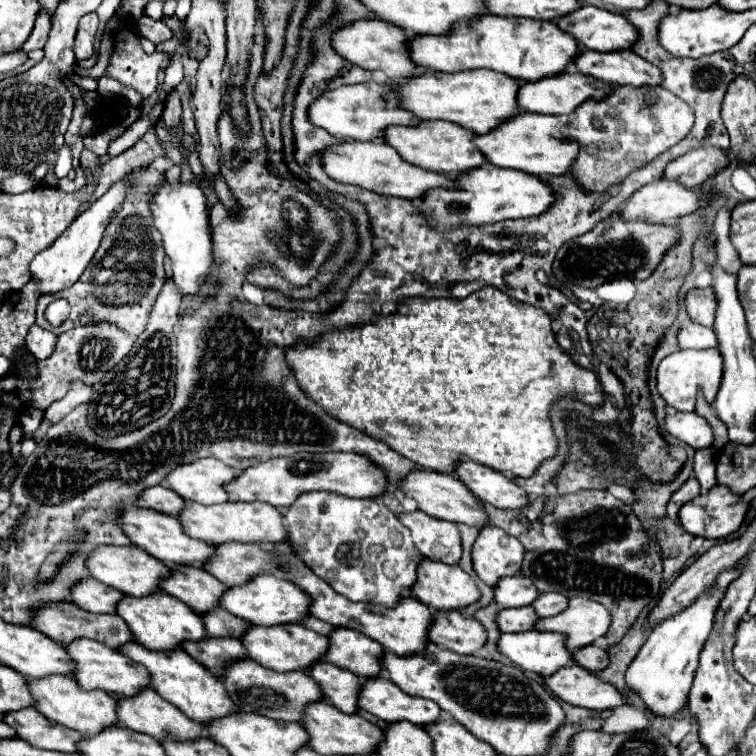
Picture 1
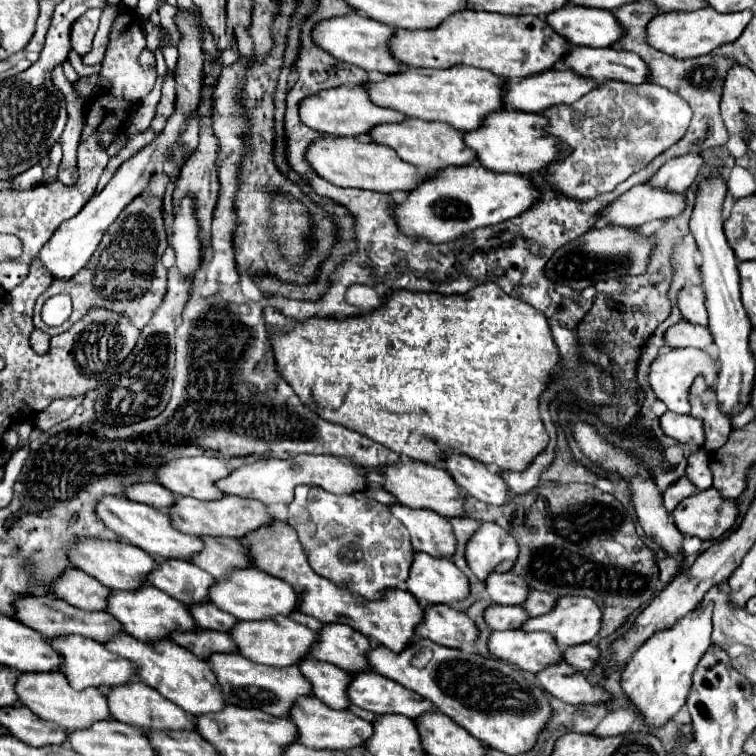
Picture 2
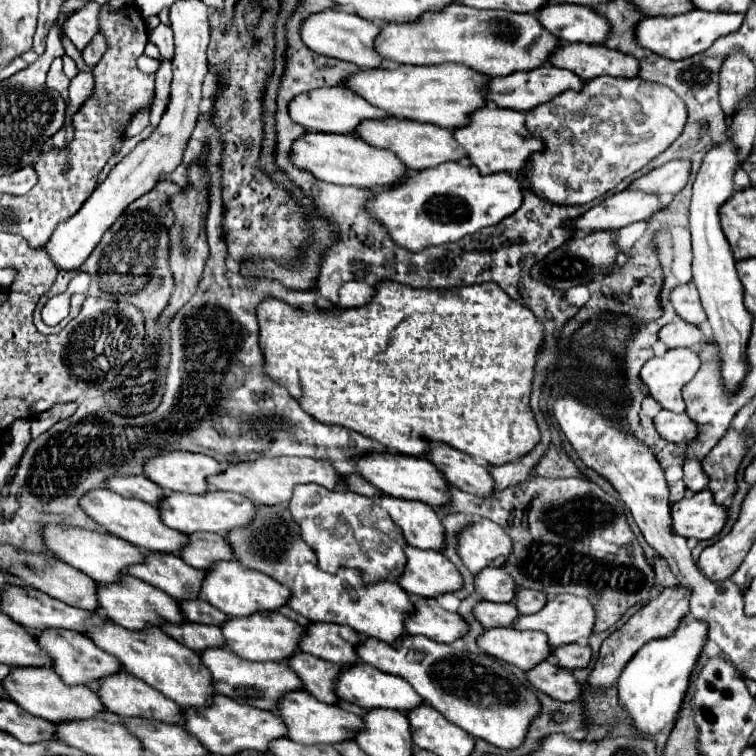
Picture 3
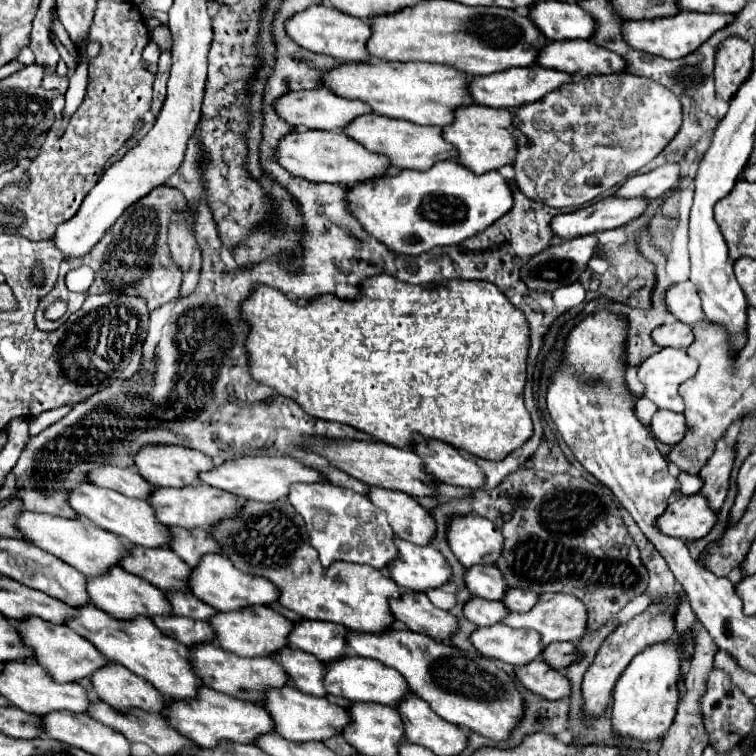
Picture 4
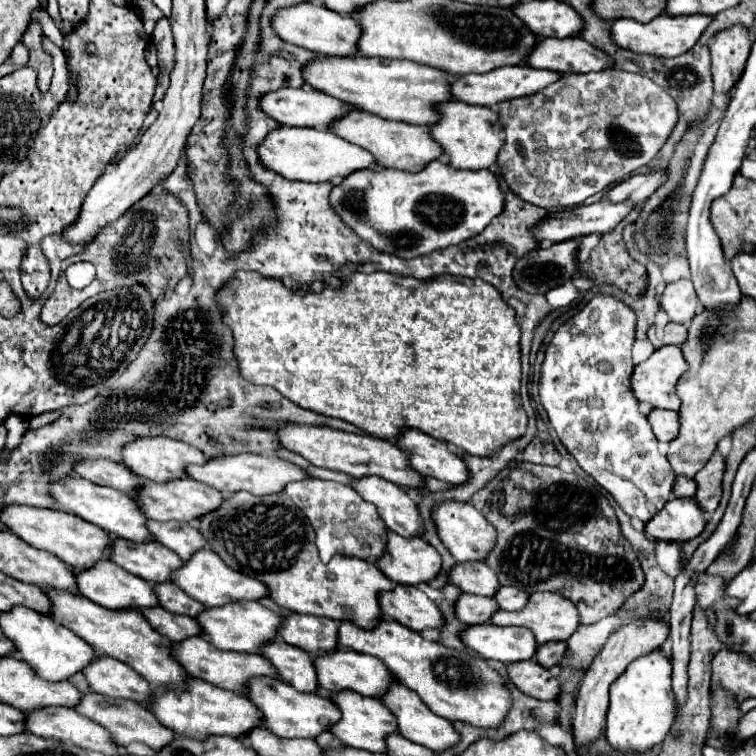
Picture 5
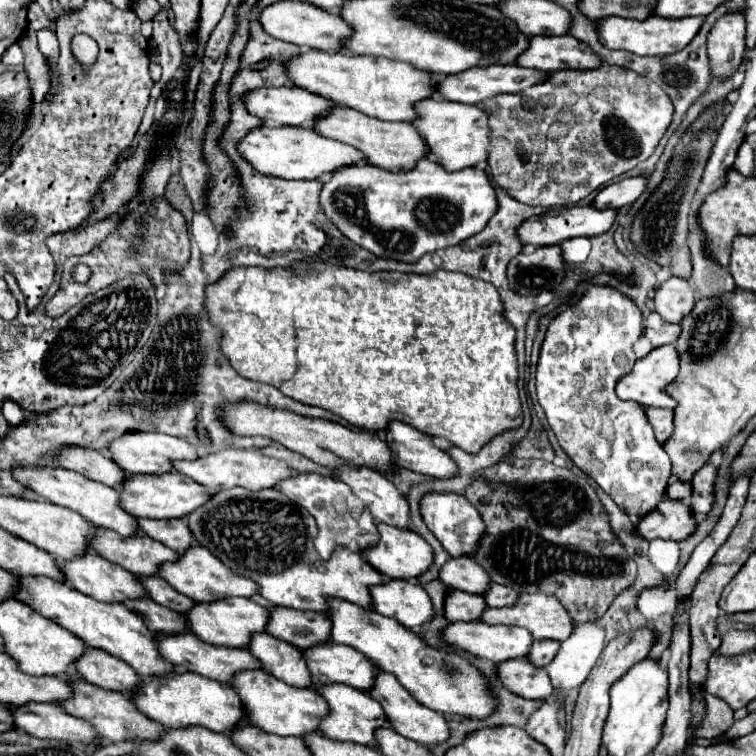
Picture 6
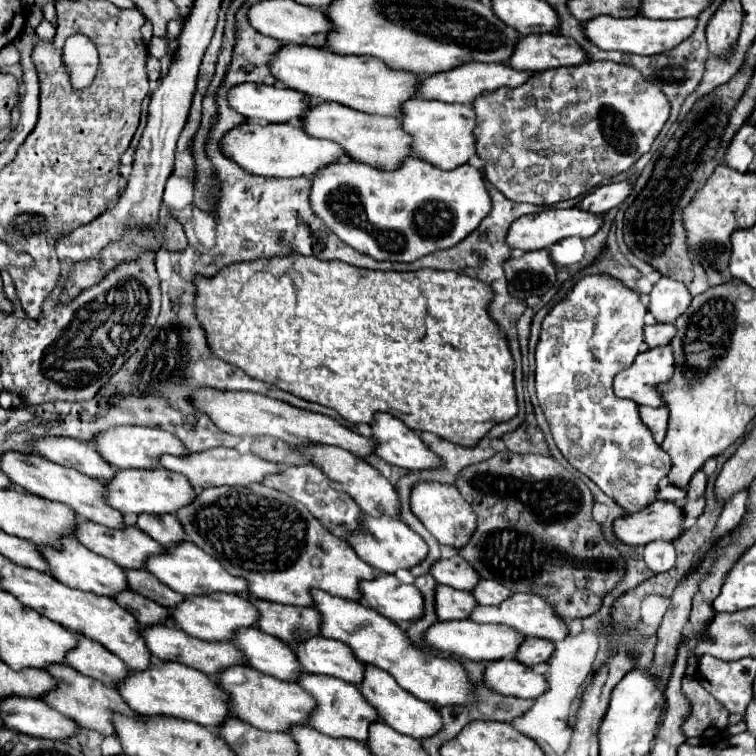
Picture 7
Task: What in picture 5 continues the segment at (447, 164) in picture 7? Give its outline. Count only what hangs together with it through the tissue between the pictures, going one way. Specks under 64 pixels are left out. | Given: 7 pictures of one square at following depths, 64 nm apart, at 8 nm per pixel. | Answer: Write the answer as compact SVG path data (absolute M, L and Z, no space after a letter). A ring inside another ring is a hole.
M456 100L436 104L434 110L440 116L440 120L430 124L430 134L432 140L440 144L452 168L482 170L496 164L496 154L504 142L504 132L498 124L496 112L492 112L488 106L468 106L466 102Z

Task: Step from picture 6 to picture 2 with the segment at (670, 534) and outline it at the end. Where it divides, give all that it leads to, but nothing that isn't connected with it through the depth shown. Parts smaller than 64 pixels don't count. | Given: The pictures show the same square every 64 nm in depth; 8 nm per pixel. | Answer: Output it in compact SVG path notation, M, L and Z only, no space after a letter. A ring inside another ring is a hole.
M714 488L688 496L672 512L678 530L684 536L696 536L700 540L720 538L732 528L736 514L736 504L720 498Z

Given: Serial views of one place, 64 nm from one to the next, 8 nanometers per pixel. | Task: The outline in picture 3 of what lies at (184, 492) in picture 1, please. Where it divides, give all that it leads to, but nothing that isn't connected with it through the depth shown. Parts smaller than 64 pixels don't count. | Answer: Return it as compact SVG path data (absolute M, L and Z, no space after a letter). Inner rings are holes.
M182 450L162 452L144 460L144 476L164 492L206 492L206 476L220 470L212 456Z

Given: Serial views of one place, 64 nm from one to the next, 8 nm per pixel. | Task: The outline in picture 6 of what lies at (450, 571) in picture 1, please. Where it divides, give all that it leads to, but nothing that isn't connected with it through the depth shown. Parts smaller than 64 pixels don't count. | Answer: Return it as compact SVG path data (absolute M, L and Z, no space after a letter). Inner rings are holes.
M384 522L376 524L376 528L378 528L378 534L380 534L380 540L376 544L372 544L372 548L364 548L362 556L378 572L386 574L388 578L412 578L412 576L420 576L432 564L432 548L416 532L412 532L408 528L388 526Z

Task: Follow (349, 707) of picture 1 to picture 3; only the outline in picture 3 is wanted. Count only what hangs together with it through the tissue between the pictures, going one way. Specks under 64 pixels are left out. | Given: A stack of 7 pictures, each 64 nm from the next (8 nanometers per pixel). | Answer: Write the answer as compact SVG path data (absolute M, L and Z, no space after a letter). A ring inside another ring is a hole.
M296 650L286 664L298 674L298 678L302 680L302 688L316 696L318 700L324 700L328 704L336 702L336 694L332 692L332 676L336 676L338 666L324 662L312 654L300 654L300 650Z

